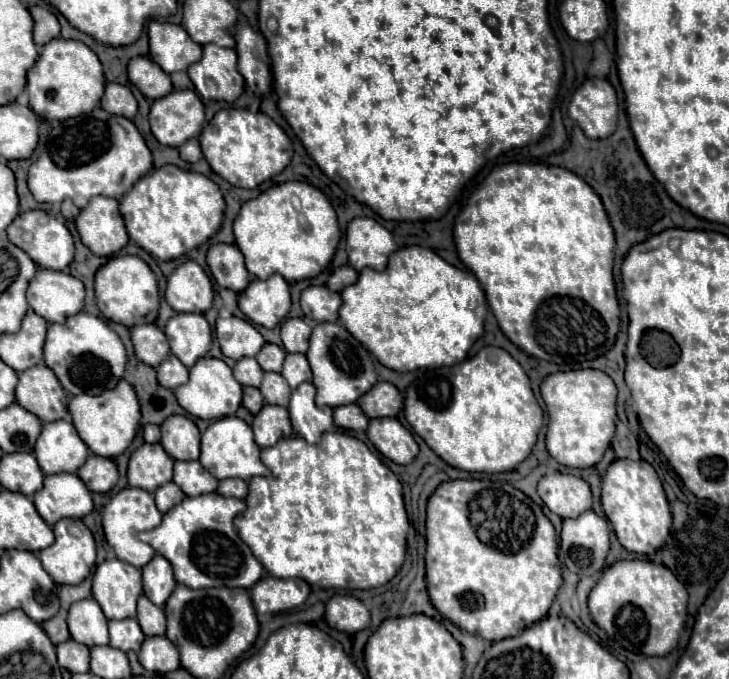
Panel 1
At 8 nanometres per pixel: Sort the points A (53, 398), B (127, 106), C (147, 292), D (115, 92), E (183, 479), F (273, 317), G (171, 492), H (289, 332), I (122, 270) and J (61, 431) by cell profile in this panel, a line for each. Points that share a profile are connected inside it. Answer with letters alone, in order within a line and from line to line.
A
B D
C I
E
F
G
H
J

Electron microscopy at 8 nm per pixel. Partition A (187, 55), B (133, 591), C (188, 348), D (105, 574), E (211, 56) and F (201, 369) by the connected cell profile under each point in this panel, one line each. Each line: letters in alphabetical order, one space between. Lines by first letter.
A
B D
C
E
F

